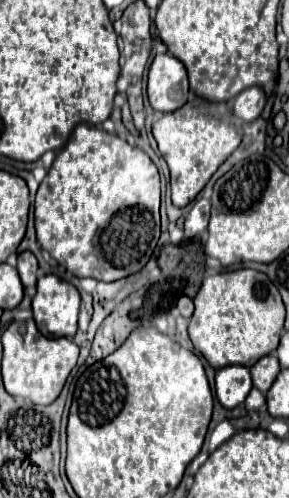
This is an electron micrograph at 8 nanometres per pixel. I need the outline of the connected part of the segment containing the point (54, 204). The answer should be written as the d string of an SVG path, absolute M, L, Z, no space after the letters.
M78 124L40 182L34 204L40 246L74 276L114 282L144 268L160 236L158 168L136 146L90 124Z

